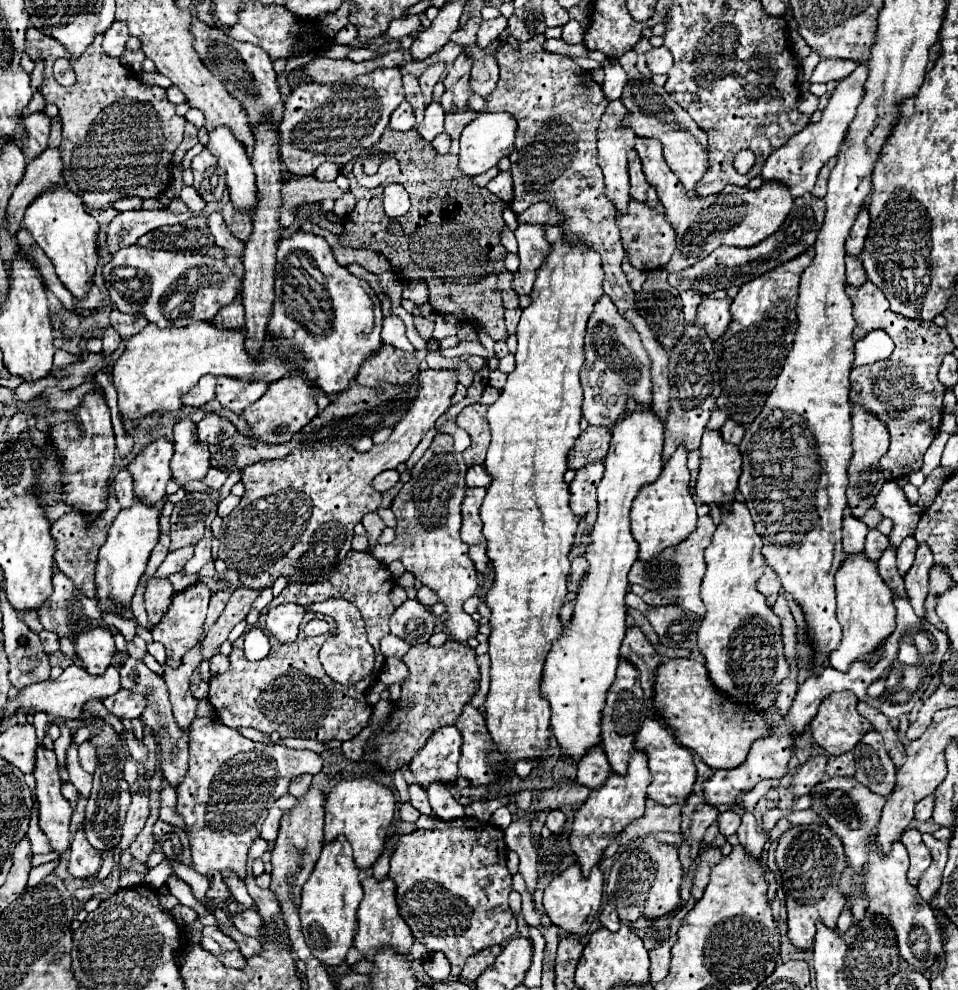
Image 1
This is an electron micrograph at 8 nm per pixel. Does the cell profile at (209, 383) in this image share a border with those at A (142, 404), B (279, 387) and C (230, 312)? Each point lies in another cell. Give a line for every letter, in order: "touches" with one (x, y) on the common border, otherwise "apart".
A: touches (194, 385)
B: apart
C: apart

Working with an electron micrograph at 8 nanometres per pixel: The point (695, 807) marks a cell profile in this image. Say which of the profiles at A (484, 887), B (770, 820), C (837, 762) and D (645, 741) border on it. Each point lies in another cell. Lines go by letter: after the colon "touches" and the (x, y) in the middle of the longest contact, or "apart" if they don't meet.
A: apart
B: apart
C: apart
D: touches (690, 795)

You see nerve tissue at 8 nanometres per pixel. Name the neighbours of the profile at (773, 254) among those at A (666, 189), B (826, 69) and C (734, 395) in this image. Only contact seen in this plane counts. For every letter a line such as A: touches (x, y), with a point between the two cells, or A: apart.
A: touches (738, 246)
B: apart
C: touches (777, 266)

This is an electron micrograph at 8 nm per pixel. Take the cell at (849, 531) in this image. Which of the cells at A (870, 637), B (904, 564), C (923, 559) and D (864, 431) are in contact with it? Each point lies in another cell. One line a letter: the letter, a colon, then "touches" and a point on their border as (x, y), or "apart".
A: touches (855, 553)
B: apart
C: apart
D: touches (854, 516)

